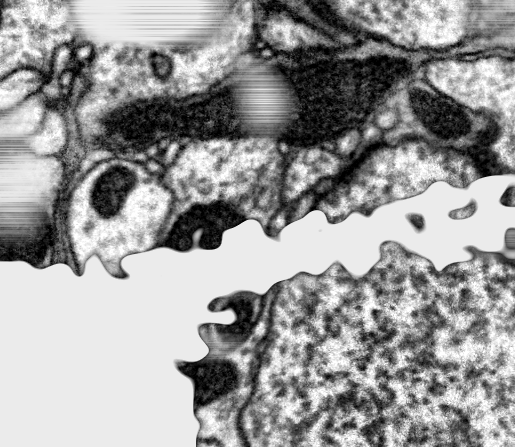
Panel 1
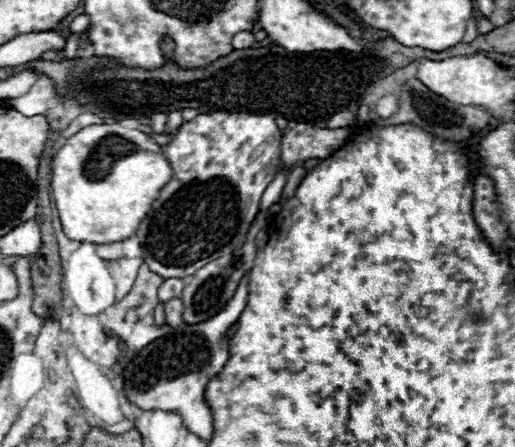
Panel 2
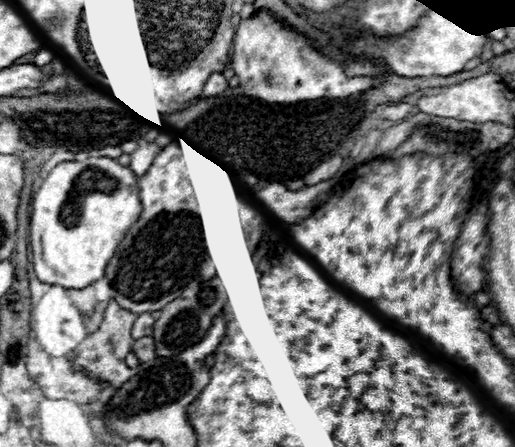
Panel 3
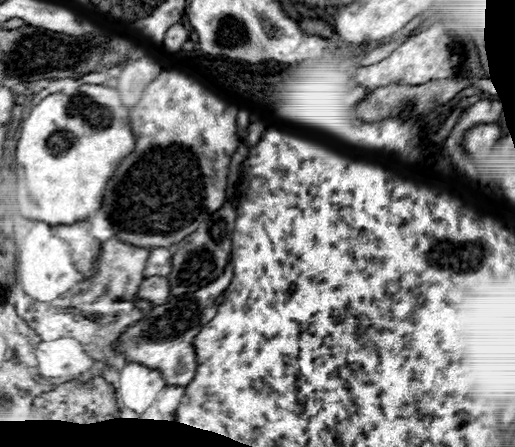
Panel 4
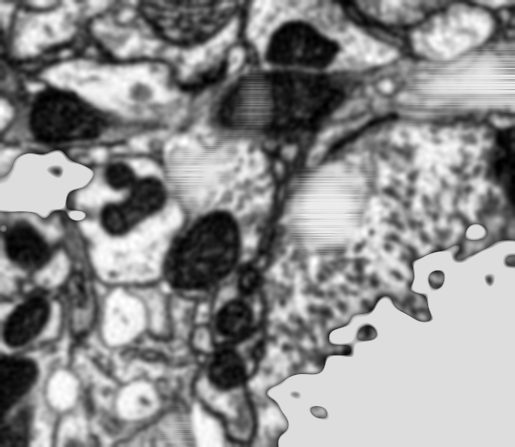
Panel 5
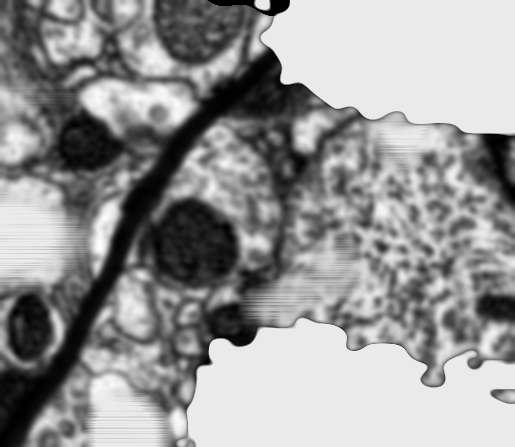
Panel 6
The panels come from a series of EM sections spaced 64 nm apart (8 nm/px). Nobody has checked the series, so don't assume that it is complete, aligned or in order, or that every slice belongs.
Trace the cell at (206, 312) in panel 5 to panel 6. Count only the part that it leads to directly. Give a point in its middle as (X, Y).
(191, 313)

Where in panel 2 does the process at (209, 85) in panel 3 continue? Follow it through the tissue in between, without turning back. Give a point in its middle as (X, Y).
(243, 40)

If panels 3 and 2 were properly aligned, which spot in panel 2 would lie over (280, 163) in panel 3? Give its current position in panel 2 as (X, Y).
(303, 106)

